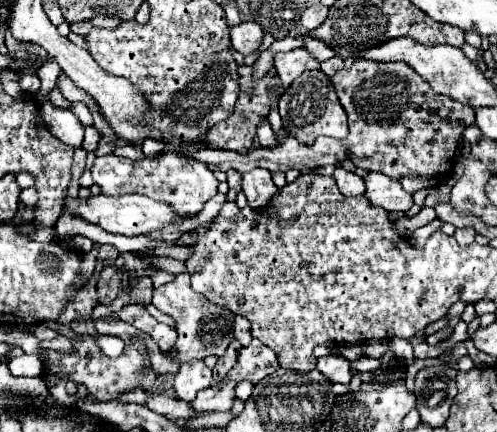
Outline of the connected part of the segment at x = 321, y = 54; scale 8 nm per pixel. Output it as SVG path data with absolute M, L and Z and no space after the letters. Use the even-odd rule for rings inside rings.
M308 40L306 42L306 46L304 46L316 60L328 60L328 58L332 58L334 56L334 50L330 50L326 44L322 44L322 42L318 42L318 40Z

